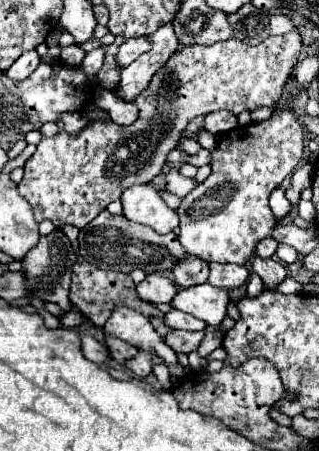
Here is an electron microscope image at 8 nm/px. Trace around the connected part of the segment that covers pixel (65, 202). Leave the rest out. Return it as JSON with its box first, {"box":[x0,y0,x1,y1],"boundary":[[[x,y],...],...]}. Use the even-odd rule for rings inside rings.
{"box":[18,28,302,228],"boundary":[[[298,28],[282,36],[268,36],[256,46],[248,46],[238,38],[230,38],[226,42],[216,42],[212,46],[188,44],[180,46],[168,62],[152,76],[146,90],[142,90],[132,102],[138,106],[138,120],[130,126],[114,124],[106,118],[94,118],[84,126],[76,136],[58,130],[56,136],[42,138],[34,156],[24,164],[24,178],[18,184],[18,192],[30,202],[34,216],[38,222],[44,218],[52,220],[54,226],[72,224],[76,228],[84,228],[90,220],[94,220],[110,202],[120,200],[120,194],[134,184],[144,184],[156,178],[166,164],[166,156],[170,150],[178,146],[178,140],[184,136],[186,126],[196,116],[206,116],[210,112],[228,110],[234,116],[240,112],[256,110],[260,106],[274,108],[284,82],[288,80],[294,64],[298,62],[302,50],[302,38]]]}

